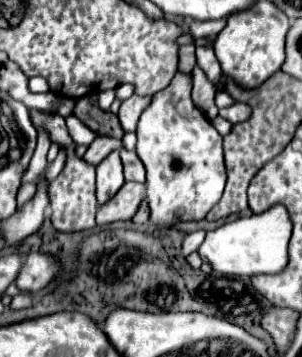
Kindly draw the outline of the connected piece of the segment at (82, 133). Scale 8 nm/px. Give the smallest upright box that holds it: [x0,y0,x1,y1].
[65,115,96,145]

